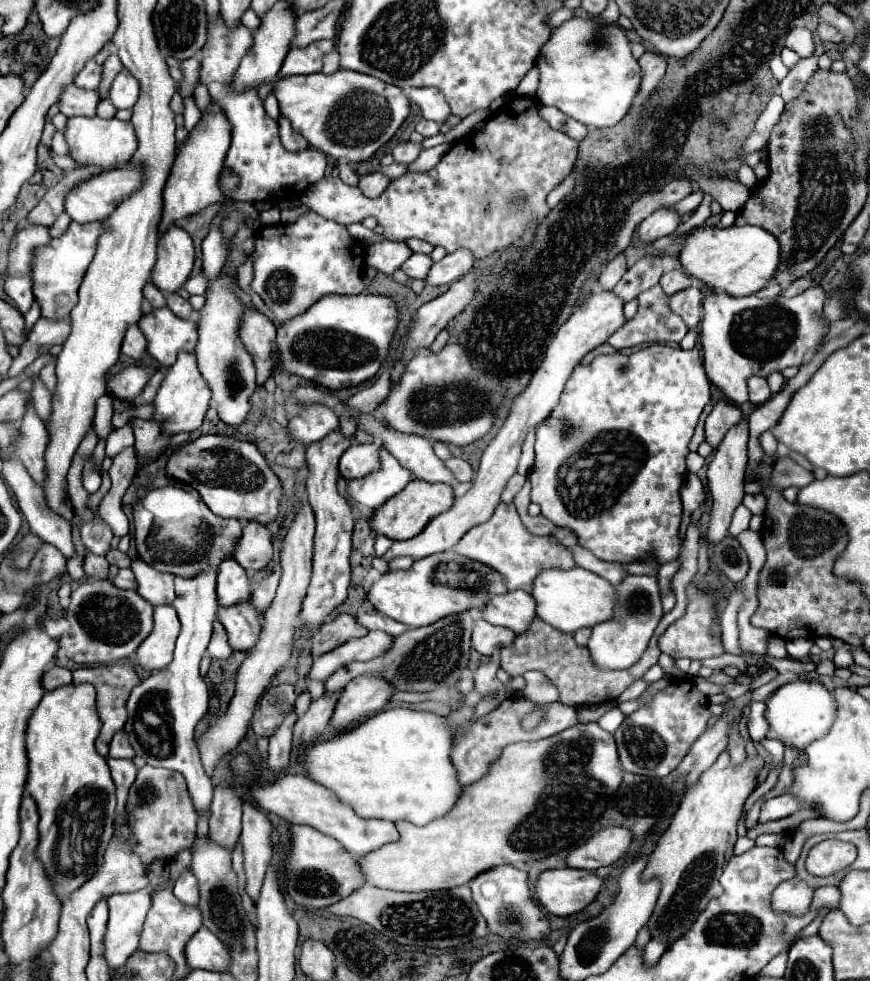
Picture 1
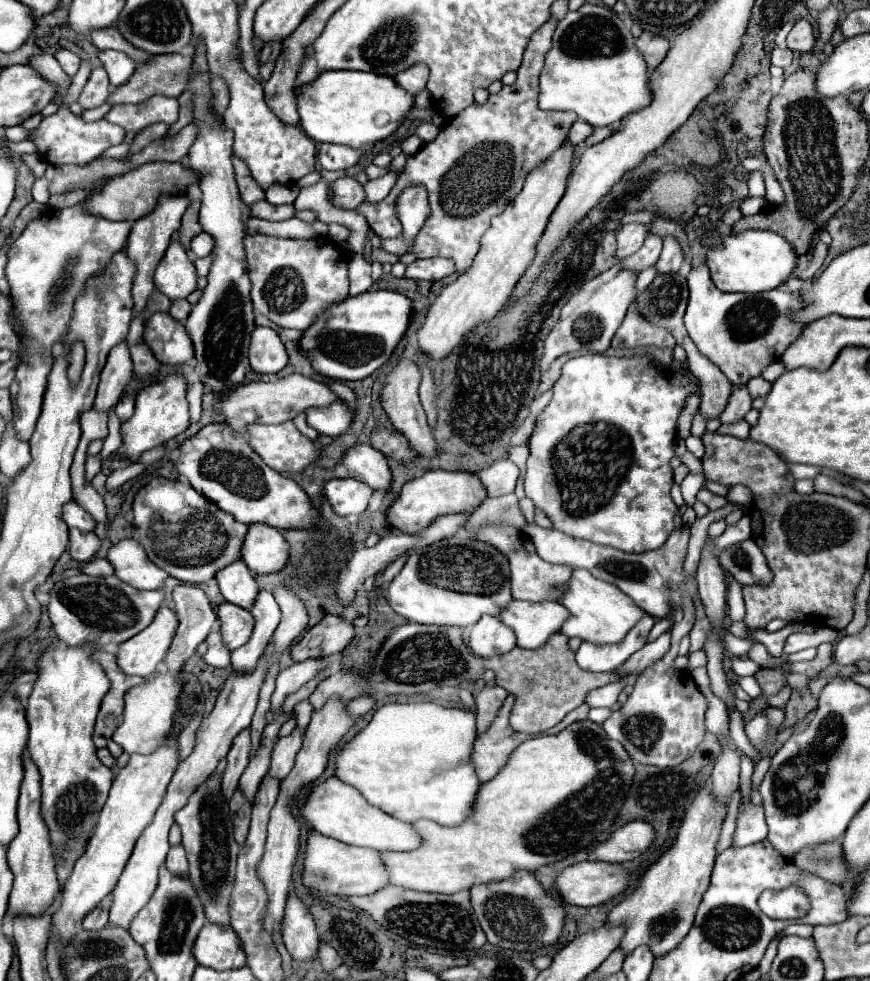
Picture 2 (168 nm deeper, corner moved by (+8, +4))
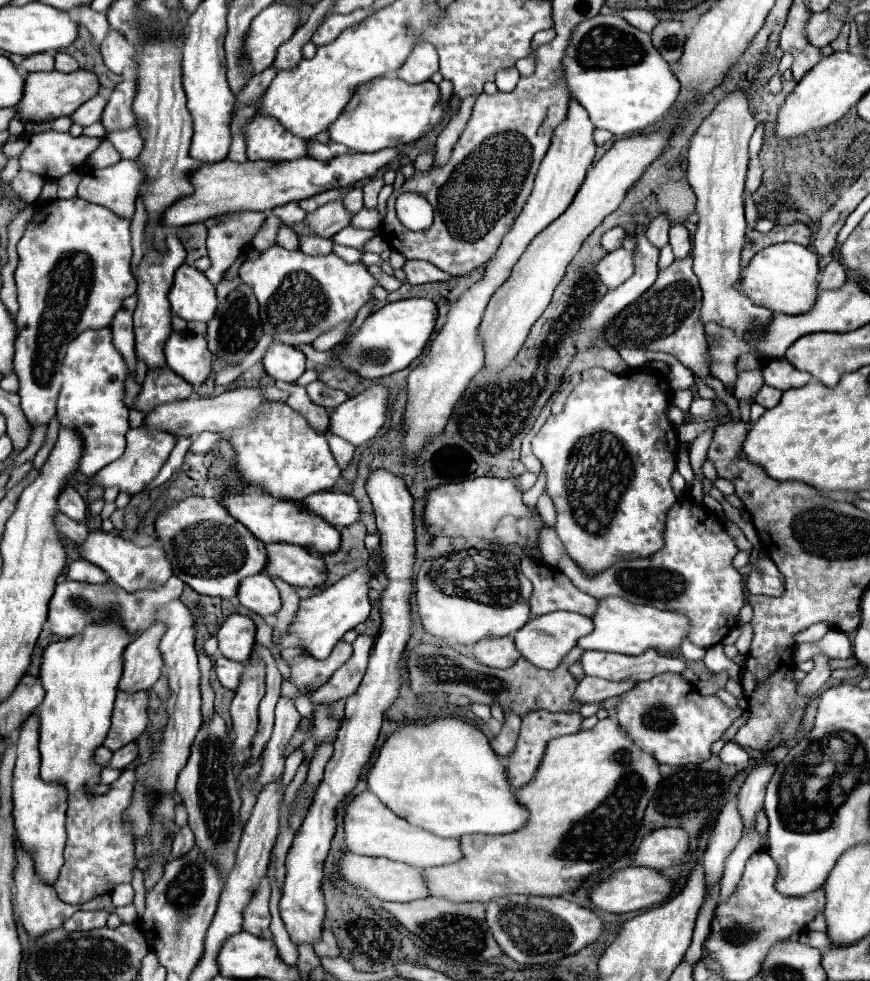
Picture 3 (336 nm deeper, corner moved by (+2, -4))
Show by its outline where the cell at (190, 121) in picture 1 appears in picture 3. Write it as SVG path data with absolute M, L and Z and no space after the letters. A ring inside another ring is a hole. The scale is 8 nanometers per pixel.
M119 160L109 168L93 170L91 174L83 176L77 196L109 208L117 216L131 218L143 180L145 172L139 160Z

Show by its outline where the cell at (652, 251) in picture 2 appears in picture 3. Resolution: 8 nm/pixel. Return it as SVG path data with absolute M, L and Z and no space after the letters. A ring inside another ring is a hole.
M659 216L659 218L655 218L655 220L649 224L649 228L647 228L647 240L649 240L655 248L661 250L661 248L665 248L665 246L669 244L667 232L669 232L669 222L667 222L665 216Z

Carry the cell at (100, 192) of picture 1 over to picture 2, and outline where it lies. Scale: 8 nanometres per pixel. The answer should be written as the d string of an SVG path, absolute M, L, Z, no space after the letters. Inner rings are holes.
M147 162L123 176L113 178L103 186L101 194L87 196L87 200L91 200L91 212L99 212L99 216L107 216L109 220L135 222L157 206L161 194L185 194L193 184L199 184L199 172L183 162Z

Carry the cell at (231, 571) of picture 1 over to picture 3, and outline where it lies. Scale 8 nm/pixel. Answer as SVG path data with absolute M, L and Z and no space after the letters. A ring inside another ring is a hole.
M265 572L245 578L239 584L237 598L239 598L241 606L245 606L247 610L259 614L261 618L273 616L281 608L279 592L277 592L273 580Z

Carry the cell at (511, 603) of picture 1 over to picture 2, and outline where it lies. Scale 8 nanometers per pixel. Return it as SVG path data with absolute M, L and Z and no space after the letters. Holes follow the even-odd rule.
M513 600L499 618L515 632L517 646L527 650L537 650L547 644L553 634L561 632L563 622L571 612L557 602L523 602Z

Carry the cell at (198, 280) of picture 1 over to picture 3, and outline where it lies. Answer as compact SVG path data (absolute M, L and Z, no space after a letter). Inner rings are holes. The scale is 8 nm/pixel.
M241 212L209 230L207 250L211 268L205 272L205 276L211 284L219 284L223 280L223 272L235 262L239 252L249 250L251 238L265 218L265 212Z

